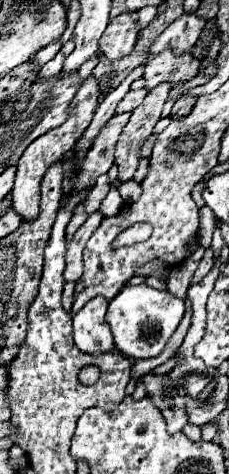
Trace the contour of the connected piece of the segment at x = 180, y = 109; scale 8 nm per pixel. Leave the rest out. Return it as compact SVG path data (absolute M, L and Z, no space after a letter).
M183 95L179 98L173 105L171 110L171 118L179 119L179 117L184 117L188 115L191 111L191 107L193 107L193 103L195 103L196 96Z

